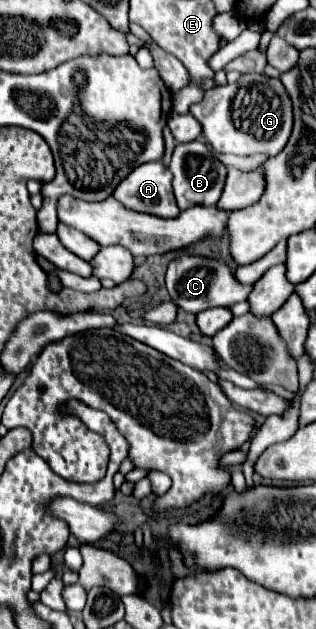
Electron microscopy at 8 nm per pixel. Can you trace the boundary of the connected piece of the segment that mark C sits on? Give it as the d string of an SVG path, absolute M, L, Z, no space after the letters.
M179 255L167 269L167 291L175 305L189 313L205 311L207 307L231 307L241 303L253 291L253 285L243 285L235 279L231 267L219 259L207 259L201 255Z

